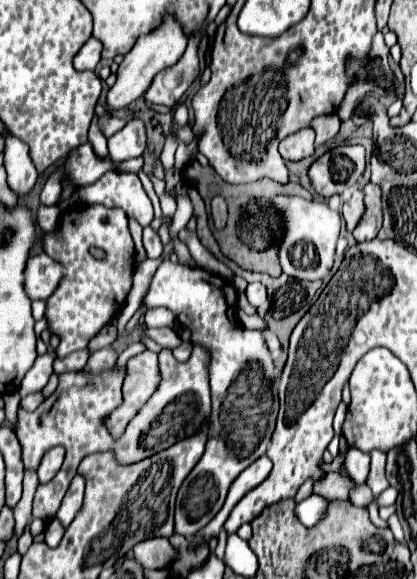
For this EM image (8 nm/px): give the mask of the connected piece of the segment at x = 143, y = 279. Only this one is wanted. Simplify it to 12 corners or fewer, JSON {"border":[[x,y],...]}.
{"border":[[162,258],[146,260],[134,272],[126,306],[116,320],[118,336],[144,300]]}

